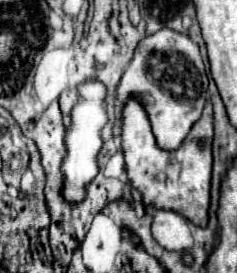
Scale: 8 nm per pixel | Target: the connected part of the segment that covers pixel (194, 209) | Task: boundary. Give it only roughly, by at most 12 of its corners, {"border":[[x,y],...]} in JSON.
{"border":[[130,97],[122,149],[146,205],[208,223],[210,103],[176,151]]}

